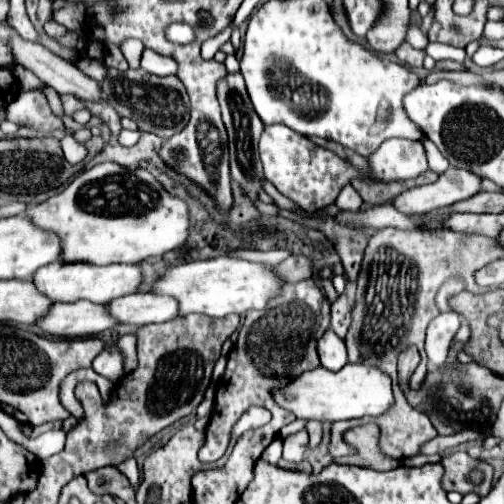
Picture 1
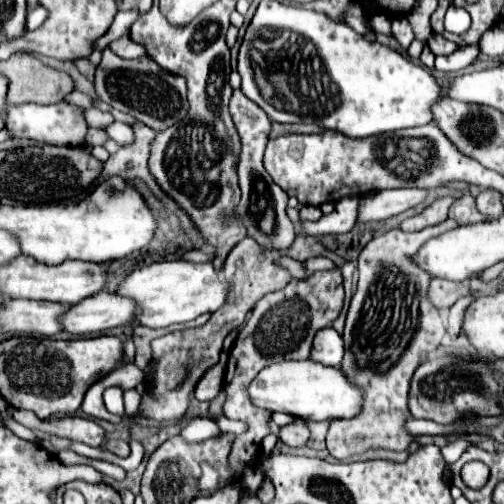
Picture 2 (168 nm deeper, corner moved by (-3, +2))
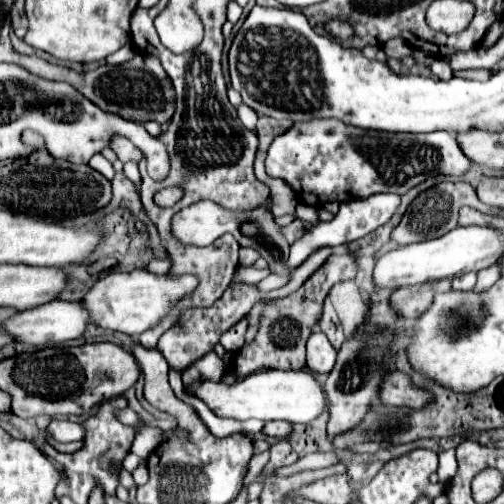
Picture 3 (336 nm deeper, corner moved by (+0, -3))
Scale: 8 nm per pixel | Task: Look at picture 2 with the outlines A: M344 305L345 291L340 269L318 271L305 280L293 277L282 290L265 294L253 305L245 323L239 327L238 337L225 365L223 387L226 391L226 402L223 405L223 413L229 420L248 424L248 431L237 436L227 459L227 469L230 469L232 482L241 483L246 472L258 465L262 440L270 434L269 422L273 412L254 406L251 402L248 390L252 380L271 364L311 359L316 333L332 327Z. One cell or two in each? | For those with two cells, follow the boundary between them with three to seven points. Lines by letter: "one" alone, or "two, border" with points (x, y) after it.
A: one

